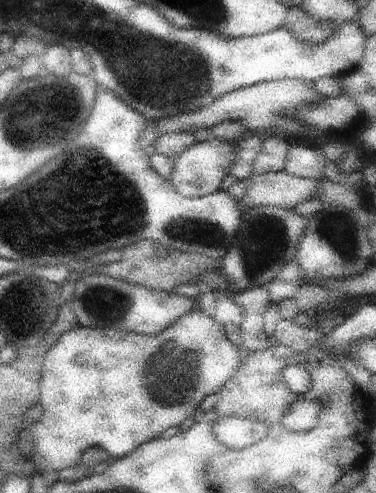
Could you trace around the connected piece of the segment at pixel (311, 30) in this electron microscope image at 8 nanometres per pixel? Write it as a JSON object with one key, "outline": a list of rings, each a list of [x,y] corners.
{"outline":[[[294,5],[288,10],[288,16],[284,20],[284,28],[294,32],[300,38],[312,42],[312,44],[320,44],[336,32],[339,23],[338,21],[332,22],[332,20],[316,20],[312,16],[308,16],[304,12],[304,8]]]}

